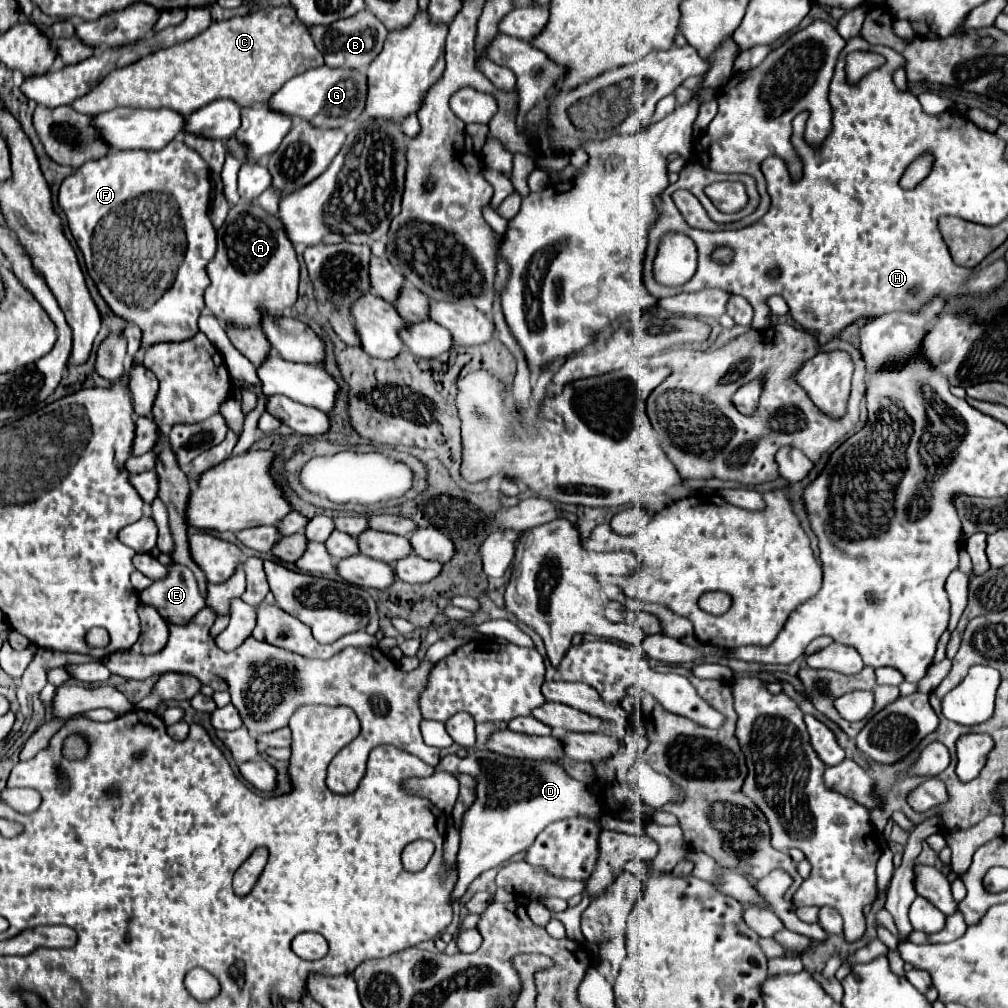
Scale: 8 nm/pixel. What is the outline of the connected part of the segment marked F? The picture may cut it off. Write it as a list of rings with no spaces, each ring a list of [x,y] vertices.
[[[175,137],[171,143],[167,143],[167,147],[159,149],[159,151],[113,151],[109,155],[105,155],[103,159],[95,159],[91,163],[83,163],[83,167],[79,167],[75,173],[71,173],[69,177],[63,179],[61,187],[59,187],[59,207],[63,209],[63,213],[67,215],[67,223],[69,229],[77,241],[77,247],[83,253],[85,259],[85,267],[89,277],[93,279],[97,291],[101,293],[103,301],[107,303],[107,307],[121,319],[135,323],[141,329],[141,349],[139,353],[143,353],[147,347],[151,347],[151,343],[169,343],[169,341],[183,341],[183,339],[191,339],[191,335],[195,335],[197,329],[197,319],[201,309],[205,307],[203,303],[203,293],[209,285],[209,277],[207,277],[207,263],[213,259],[215,249],[217,249],[217,233],[215,227],[207,215],[209,211],[209,199],[211,199],[211,175],[209,175],[209,167],[207,163],[203,163],[201,155],[187,147],[183,143],[181,137]]]

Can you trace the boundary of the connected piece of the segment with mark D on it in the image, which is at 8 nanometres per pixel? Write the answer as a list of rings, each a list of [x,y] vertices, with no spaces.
[[[477,749],[475,753],[469,753],[465,759],[459,759],[457,755],[445,755],[439,761],[439,769],[447,773],[471,773],[477,779],[477,801],[473,807],[463,815],[461,825],[461,845],[457,853],[457,865],[459,865],[459,881],[453,891],[453,899],[461,899],[467,891],[469,883],[481,875],[483,871],[497,867],[505,861],[509,861],[515,853],[525,851],[531,847],[535,837],[553,821],[561,821],[573,815],[587,815],[587,817],[599,817],[601,805],[597,797],[585,787],[585,783],[571,779],[561,765],[557,763],[543,763],[543,761],[521,761],[521,759],[505,759],[499,761],[499,755],[493,755],[485,749]]]

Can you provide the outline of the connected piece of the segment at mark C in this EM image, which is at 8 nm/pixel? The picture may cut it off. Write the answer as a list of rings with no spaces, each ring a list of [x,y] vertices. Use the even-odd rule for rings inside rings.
[[[267,7],[250,12],[245,16],[236,16],[229,21],[212,22],[207,31],[193,37],[191,41],[161,49],[139,59],[133,65],[111,71],[91,93],[77,99],[73,109],[85,115],[99,115],[115,107],[141,107],[141,109],[161,109],[167,107],[179,115],[191,115],[199,107],[215,99],[233,99],[239,107],[251,107],[255,103],[267,103],[267,99],[279,91],[291,77],[305,73],[311,67],[323,65],[323,55],[311,39],[307,25],[299,23],[293,7]]]

